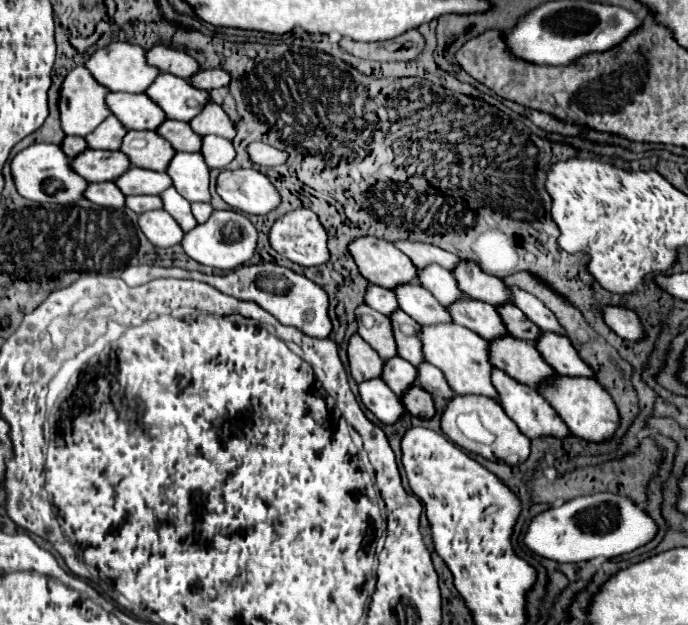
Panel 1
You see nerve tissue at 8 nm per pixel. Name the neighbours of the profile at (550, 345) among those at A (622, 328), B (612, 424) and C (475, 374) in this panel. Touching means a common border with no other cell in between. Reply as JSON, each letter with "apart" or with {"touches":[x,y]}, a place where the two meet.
{"A":"apart","B":{"touches":[577,376]},"C":"apart"}

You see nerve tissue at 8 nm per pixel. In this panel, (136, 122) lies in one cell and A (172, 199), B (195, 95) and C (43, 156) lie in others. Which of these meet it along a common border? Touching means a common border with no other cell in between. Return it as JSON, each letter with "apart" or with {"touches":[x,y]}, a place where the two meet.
{"A":"apart","B":{"touches":[157,104]},"C":"apart"}

